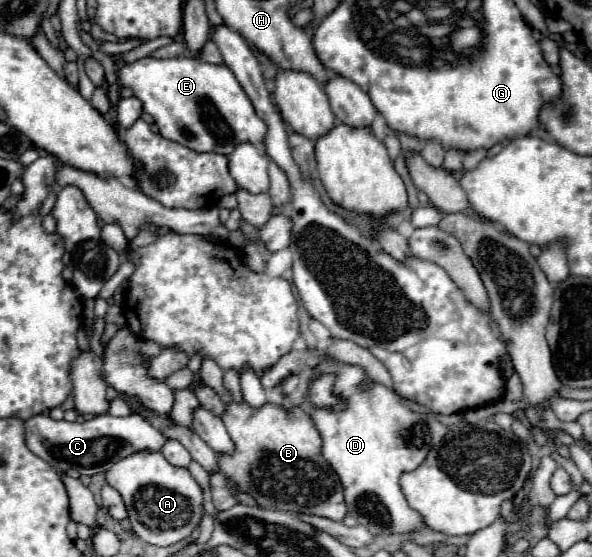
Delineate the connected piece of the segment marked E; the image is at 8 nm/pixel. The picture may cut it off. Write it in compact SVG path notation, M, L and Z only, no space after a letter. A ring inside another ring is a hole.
M146 56L118 70L118 80L142 102L142 110L154 118L164 138L196 152L230 154L236 144L258 144L266 136L266 124L256 116L252 102L226 64L208 64L196 58Z

